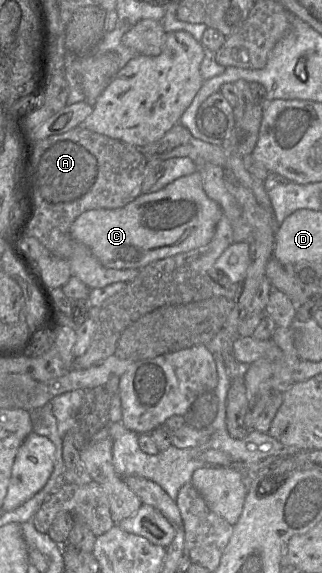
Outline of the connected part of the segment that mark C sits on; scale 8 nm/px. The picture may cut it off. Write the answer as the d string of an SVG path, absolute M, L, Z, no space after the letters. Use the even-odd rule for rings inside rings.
M196 171L156 192L142 193L117 209L93 209L80 214L70 227L71 236L87 246L97 260L112 269L141 269L146 265L208 244L223 210L203 189Z

